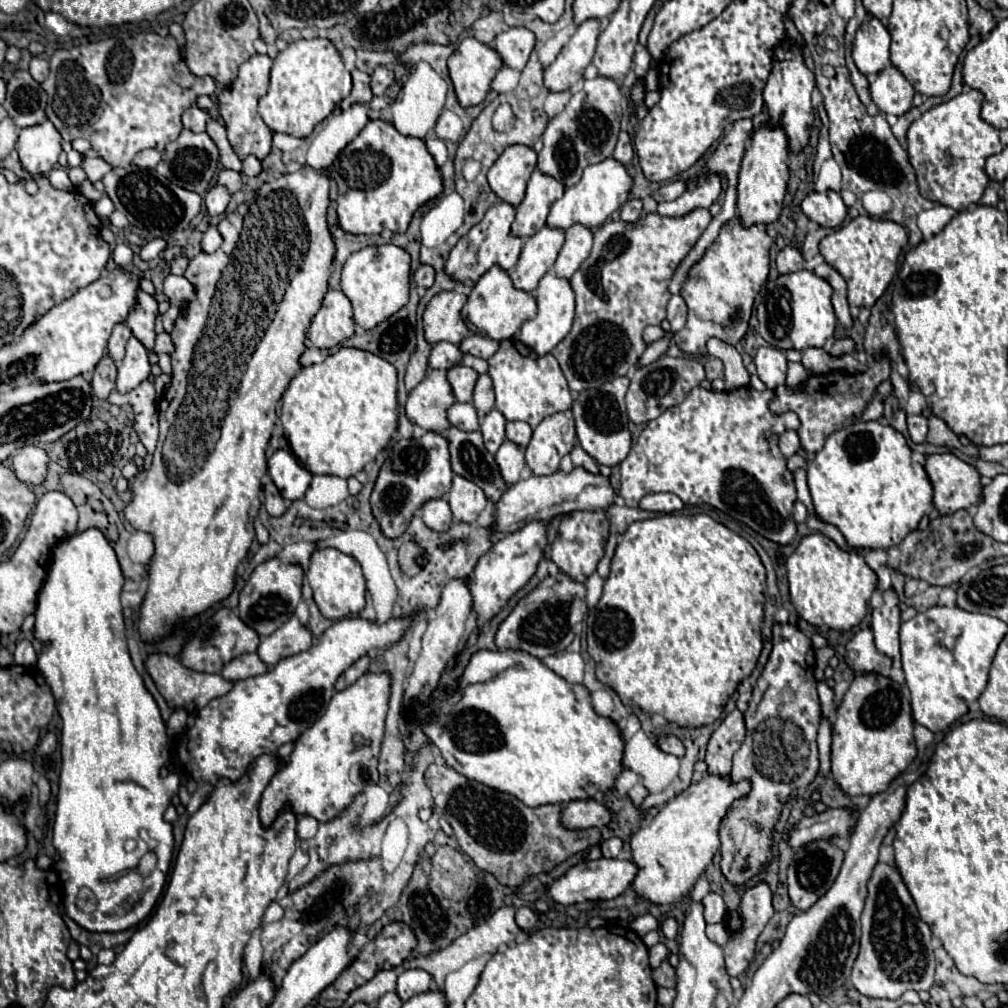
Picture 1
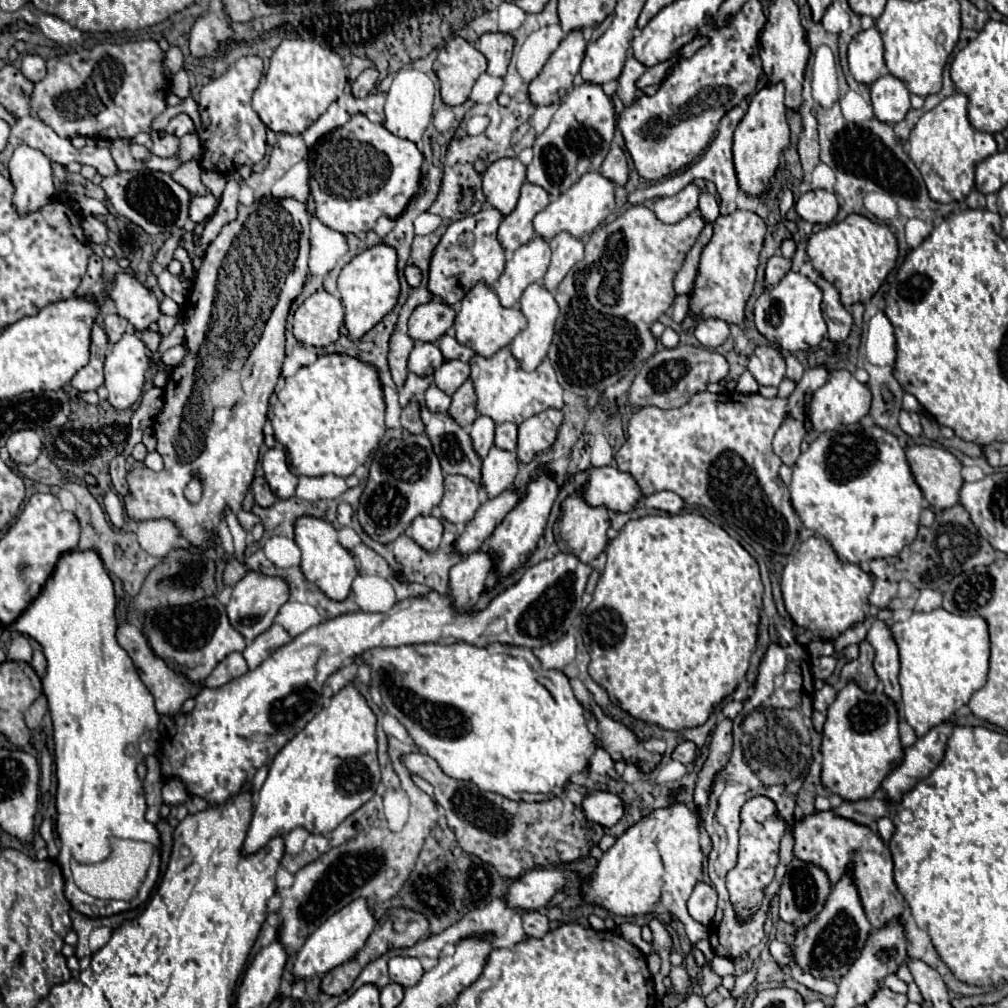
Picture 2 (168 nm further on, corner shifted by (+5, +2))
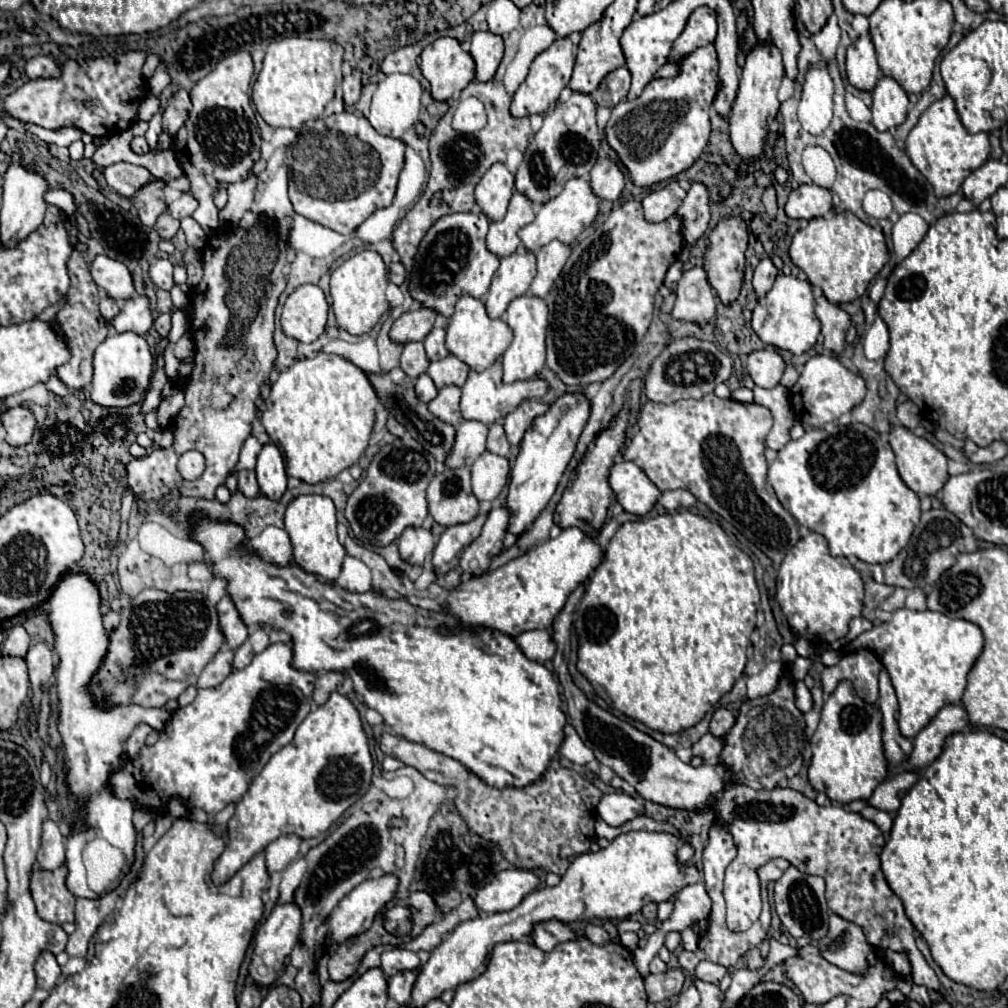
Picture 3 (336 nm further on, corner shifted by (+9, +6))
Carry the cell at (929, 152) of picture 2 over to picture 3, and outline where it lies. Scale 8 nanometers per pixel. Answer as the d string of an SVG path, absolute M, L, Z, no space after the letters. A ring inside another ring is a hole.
M950 95L932 103L918 119L906 139L906 153L916 169L930 181L938 197L954 195L964 179L990 157L990 141L986 133L968 133L956 113L956 103Z

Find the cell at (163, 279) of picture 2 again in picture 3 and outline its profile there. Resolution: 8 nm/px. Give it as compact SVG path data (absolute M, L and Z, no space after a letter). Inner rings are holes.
M158 259L152 267L150 267L150 279L160 287L170 291L174 287L174 279L172 279L172 263L168 259Z

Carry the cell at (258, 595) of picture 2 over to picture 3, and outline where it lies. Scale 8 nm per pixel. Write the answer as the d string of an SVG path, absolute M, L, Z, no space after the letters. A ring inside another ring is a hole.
M224 595L220 599L220 603L216 605L218 609L218 617L220 617L220 625L222 625L222 633L226 637L226 645L230 649L238 649L246 637L248 637L248 627L244 625L234 601L230 595Z

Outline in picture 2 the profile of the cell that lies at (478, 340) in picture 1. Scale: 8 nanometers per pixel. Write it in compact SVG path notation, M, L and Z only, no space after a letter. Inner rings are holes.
M446 333L438 339L438 347L444 355L446 361L452 361L452 359L460 359L460 361L470 361L470 357L474 355L472 349L468 349L466 345L460 345L456 341L456 337L452 333Z

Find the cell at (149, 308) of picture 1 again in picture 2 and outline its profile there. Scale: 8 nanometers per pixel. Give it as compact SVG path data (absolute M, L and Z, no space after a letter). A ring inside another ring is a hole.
M126 271L114 275L112 283L106 289L106 295L114 301L118 315L128 319L136 331L148 329L150 323L158 321L162 315L156 295Z

